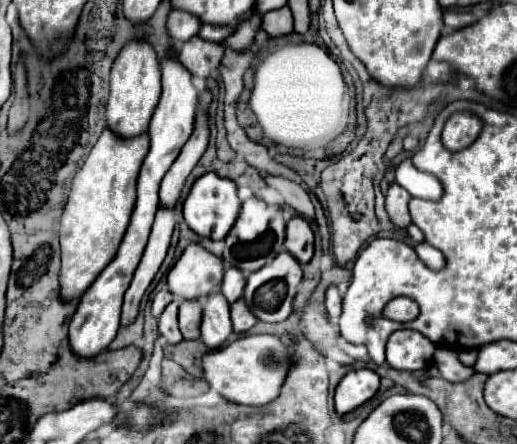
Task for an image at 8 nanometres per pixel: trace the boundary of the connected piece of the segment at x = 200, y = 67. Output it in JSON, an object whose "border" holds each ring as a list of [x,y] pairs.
{"border":[[[199,35],[191,37],[191,41],[185,41],[179,51],[179,61],[197,77],[207,79],[211,69],[215,69],[221,63],[221,57],[225,53],[223,43],[203,41]]]}

